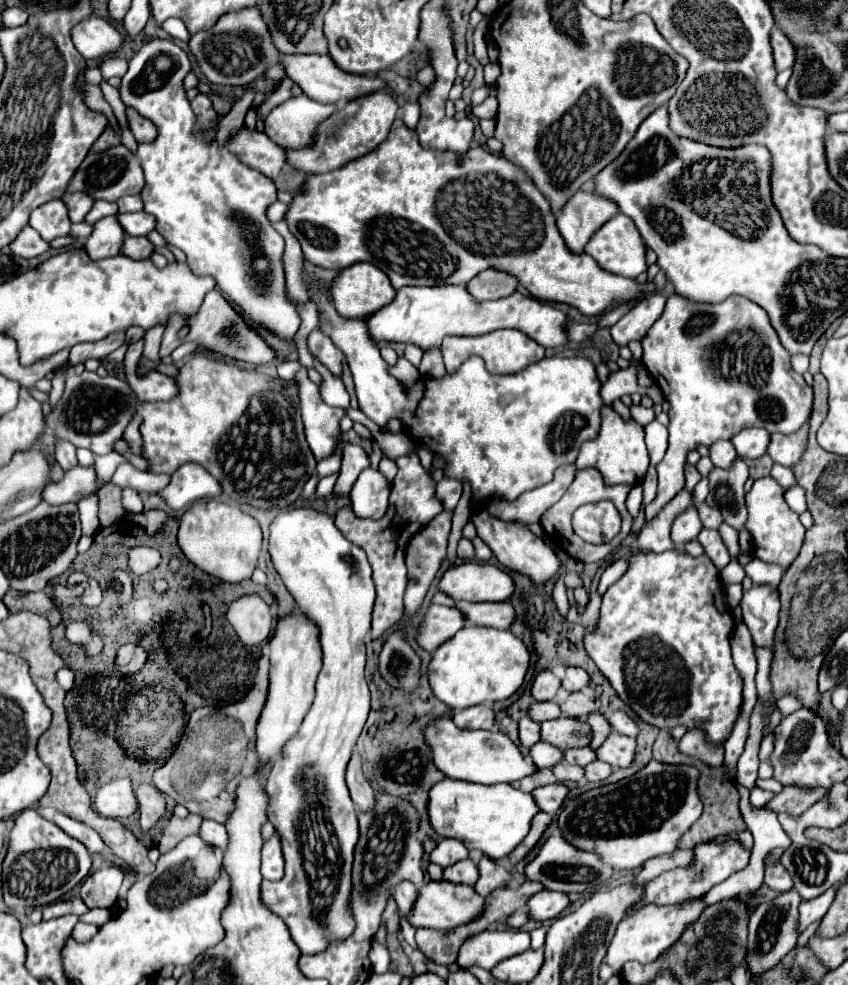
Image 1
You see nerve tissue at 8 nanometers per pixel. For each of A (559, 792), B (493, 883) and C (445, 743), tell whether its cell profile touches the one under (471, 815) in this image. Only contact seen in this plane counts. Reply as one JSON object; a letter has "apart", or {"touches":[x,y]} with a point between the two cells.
{"A":{"touches":[535,802]},"B":{"touches":[489,857]},"C":{"touches":[477,782]}}

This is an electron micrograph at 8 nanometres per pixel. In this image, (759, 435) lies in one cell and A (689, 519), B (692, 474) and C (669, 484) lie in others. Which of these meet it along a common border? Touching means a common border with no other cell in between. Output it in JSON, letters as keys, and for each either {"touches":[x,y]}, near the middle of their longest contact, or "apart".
{"A":"apart","B":"apart","C":{"touches":[751,426]}}

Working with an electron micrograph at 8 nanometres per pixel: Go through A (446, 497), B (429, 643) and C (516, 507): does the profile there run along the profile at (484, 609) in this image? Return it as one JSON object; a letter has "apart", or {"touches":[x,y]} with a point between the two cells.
{"A":"apart","B":{"touches":[461,613]},"C":"apart"}

